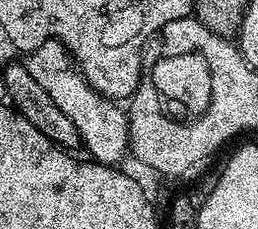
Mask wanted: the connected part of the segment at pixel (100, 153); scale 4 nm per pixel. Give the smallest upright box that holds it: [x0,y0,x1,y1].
[23,39,129,165]

